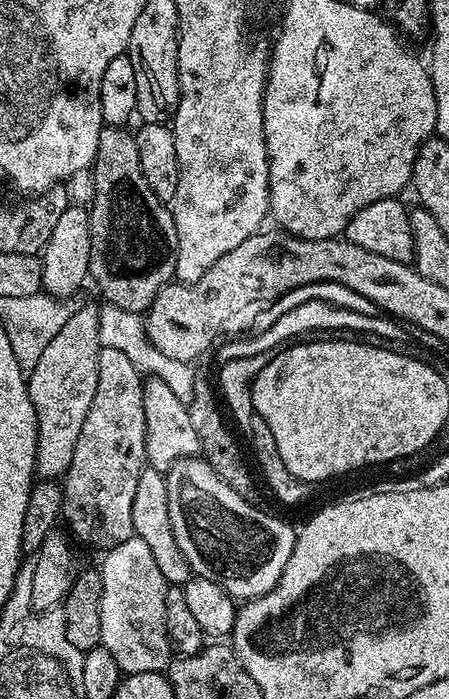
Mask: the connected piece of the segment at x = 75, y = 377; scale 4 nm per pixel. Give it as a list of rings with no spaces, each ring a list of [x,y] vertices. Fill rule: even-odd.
[[[94,307],[73,311],[68,321],[55,335],[50,346],[38,359],[38,364],[27,373],[28,393],[36,415],[36,476],[44,482],[56,482],[67,473],[74,458],[74,446],[78,446],[78,434],[82,434],[82,422],[86,422],[86,410],[94,402],[94,390],[98,390],[99,311]]]

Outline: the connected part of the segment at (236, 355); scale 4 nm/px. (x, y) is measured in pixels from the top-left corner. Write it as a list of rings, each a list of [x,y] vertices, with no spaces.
[[[316,300],[306,302],[306,304],[301,304],[301,306],[294,308],[291,312],[286,312],[284,316],[278,319],[278,322],[274,322],[274,326],[270,326],[270,328],[264,332],[252,335],[254,337],[250,340],[245,341],[242,338],[236,338],[224,344],[222,342],[215,349],[215,352],[217,351],[216,358],[219,361],[218,364],[222,366],[229,363],[239,363],[246,357],[253,357],[254,354],[269,353],[270,351],[277,349],[280,345],[283,345],[292,339],[301,337],[298,335],[314,330],[354,330],[356,332],[370,332],[380,338],[386,339],[383,341],[390,344],[402,342],[408,336],[406,332],[408,331],[407,327],[395,319],[378,314],[372,316],[364,315],[356,311],[351,311],[350,309],[336,307],[330,303],[326,303],[326,301]]]

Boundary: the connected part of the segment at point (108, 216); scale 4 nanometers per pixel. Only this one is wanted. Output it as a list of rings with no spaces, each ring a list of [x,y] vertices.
[[[105,126],[100,129],[96,160],[90,169],[96,197],[90,203],[92,241],[88,274],[91,283],[96,283],[97,290],[105,296],[104,300],[109,305],[144,314],[158,293],[173,283],[176,274],[176,230],[169,205],[156,197],[142,174],[136,138],[128,130],[124,126]]]

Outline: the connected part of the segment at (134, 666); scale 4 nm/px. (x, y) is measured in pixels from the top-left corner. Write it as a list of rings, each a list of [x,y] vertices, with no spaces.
[[[135,534],[119,543],[118,546],[107,549],[103,556],[105,558],[98,570],[102,578],[102,601],[99,606],[102,625],[101,647],[110,652],[115,664],[125,675],[163,673],[172,660],[172,647],[165,624],[166,594],[170,587],[168,580],[164,579],[162,572],[158,569],[157,560],[150,546]]]

